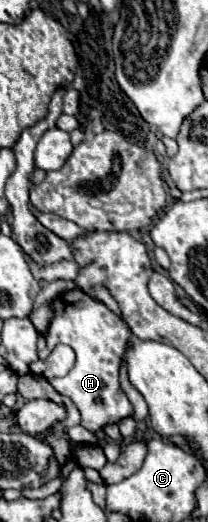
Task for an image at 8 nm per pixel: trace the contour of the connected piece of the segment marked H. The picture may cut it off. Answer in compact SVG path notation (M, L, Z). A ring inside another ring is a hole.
M66 290L52 302L54 316L46 332L46 350L38 352L44 360L58 344L68 344L76 352L76 364L64 378L50 378L50 386L62 396L68 396L82 414L82 426L90 432L98 432L108 424L116 424L126 416L134 414L130 400L118 386L118 362L126 348L126 324L108 306L102 306L96 298L82 290Z

